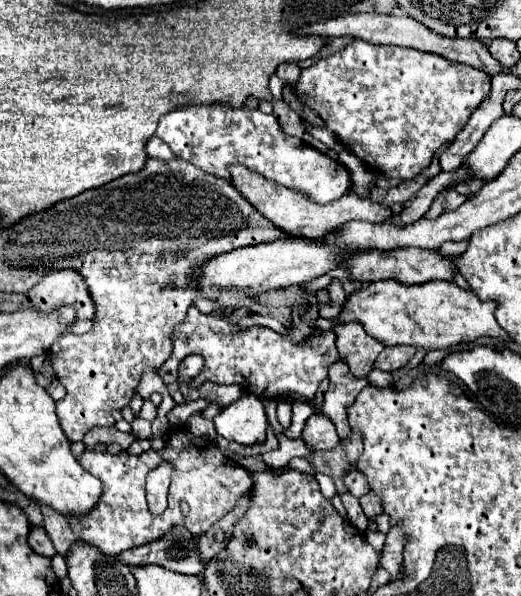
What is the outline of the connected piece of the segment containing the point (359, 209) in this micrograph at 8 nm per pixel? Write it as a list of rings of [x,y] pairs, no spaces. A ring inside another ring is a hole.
[[[229,166],[229,174],[231,174],[231,184],[245,196],[245,200],[249,200],[249,204],[253,204],[253,208],[257,208],[257,212],[261,212],[261,216],[265,216],[269,222],[273,222],[277,228],[281,228],[283,232],[287,232],[291,236],[321,238],[325,232],[341,226],[349,220],[383,222],[391,216],[389,208],[385,208],[373,200],[363,200],[363,198],[355,196],[355,192],[341,196],[341,200],[333,200],[325,206],[319,206],[319,204],[309,202],[299,192],[293,192],[289,188],[283,188],[279,184],[271,184],[271,182],[263,180],[263,176],[247,170],[245,166]]]

